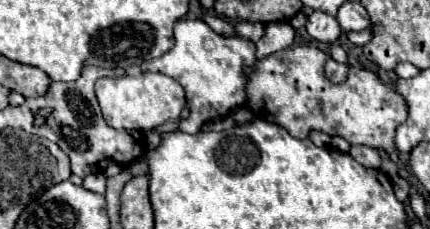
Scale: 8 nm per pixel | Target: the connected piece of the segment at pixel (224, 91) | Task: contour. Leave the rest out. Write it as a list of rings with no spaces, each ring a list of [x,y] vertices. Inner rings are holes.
[[[178,20],[174,28],[176,44],[170,52],[160,58],[146,62],[146,70],[162,72],[174,78],[186,90],[186,102],[190,116],[180,122],[180,130],[188,134],[198,134],[210,120],[228,116],[230,110],[244,106],[246,78],[242,76],[242,66],[252,66],[256,60],[256,46],[244,38],[224,38],[218,36],[202,20]]]

